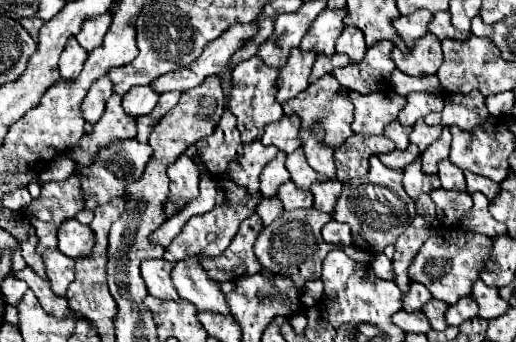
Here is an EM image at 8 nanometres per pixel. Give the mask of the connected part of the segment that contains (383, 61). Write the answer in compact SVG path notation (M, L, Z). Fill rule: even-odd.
M378 42L366 50L362 62L336 68L332 70L332 74L342 86L346 86L346 90L354 90L360 94L386 90L386 86L390 86L390 74L396 68L390 60L392 48L392 42Z

